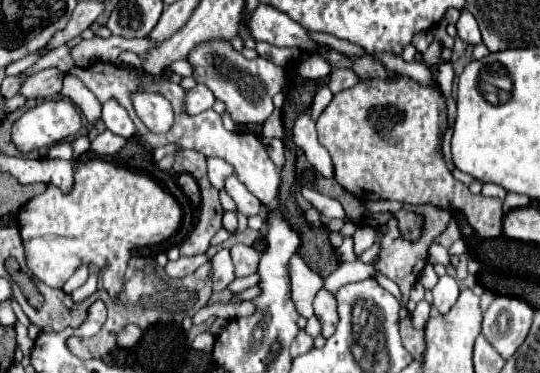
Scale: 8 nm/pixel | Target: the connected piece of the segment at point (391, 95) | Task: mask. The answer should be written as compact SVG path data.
M399 75L399 79L371 79L351 89L339 91L333 95L333 101L317 119L319 143L331 153L335 167L335 181L357 199L361 201L391 199L409 205L431 203L443 209L447 207L459 209L465 213L469 225L475 229L479 237L487 239L499 237L503 233L501 229L503 203L497 197L473 195L467 185L463 185L451 175L441 155L441 139L445 127L447 127L447 113L441 91L437 87L421 85L405 75Z

